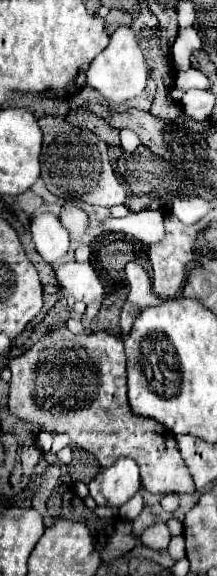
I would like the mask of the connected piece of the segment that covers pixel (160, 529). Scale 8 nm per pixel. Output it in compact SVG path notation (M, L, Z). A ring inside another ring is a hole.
M158 522L150 528L146 528L142 534L140 534L140 540L144 546L148 548L154 548L154 550L166 550L168 542L170 542L170 532L168 532L168 526L164 522Z

